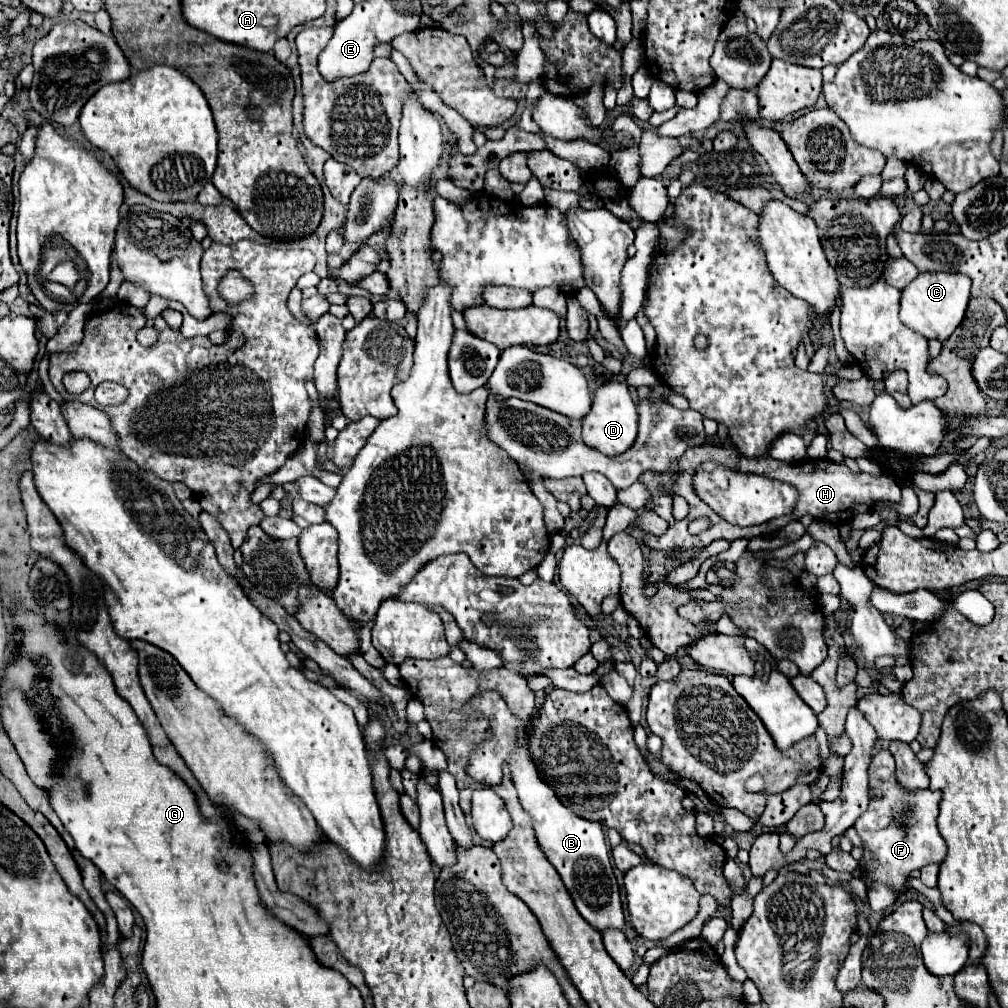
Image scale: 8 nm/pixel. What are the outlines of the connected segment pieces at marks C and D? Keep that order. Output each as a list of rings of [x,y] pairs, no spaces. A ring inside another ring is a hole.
[[[922,272],[902,290],[900,320],[922,336],[944,342],[962,322],[970,300],[970,278],[954,272]]]
[[[606,382],[594,392],[592,408],[586,418],[582,418],[582,442],[606,456],[616,456],[626,452],[638,434],[638,414],[636,404],[630,398],[626,382]]]

